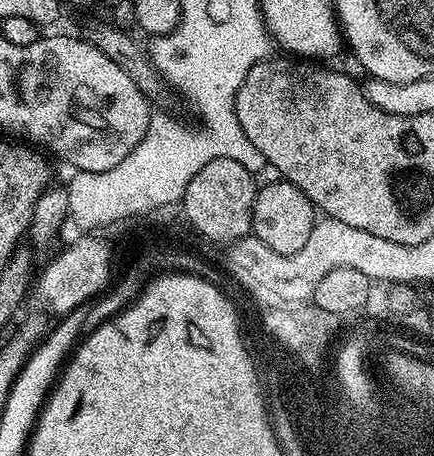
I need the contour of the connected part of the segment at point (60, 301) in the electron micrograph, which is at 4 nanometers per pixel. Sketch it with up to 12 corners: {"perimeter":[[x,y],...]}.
{"perimeter":[[82,233],[37,276],[55,317],[111,286],[111,244]]}

